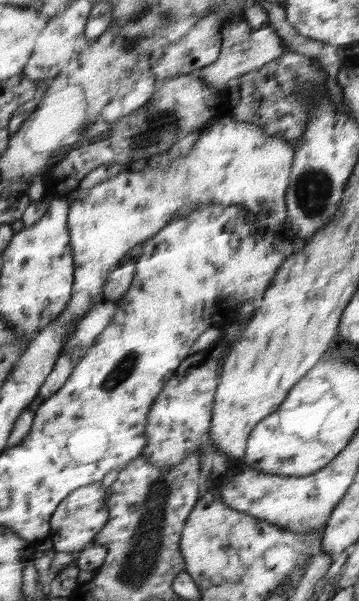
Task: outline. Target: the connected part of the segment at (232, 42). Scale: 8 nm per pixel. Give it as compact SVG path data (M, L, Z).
M242 17L235 18L226 26L221 28L222 44L221 53L215 62L203 67L200 70L199 80L204 80L209 89L217 89L223 92L227 88L227 82L231 79L239 78L243 74L252 71L259 71L265 64L273 62L286 54L283 42L279 40L279 36L269 26L269 21L259 26L257 30L251 29L251 25Z

